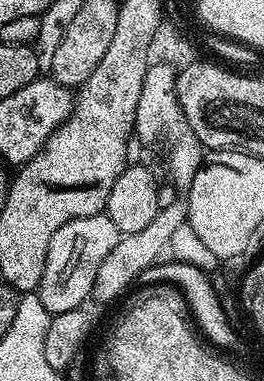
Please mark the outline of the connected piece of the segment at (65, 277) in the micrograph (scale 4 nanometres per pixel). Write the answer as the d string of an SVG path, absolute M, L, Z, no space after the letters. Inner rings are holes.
M105 214L73 218L65 222L53 234L53 242L49 242L49 258L45 258L45 274L41 274L41 282L37 294L49 313L64 312L74 308L82 309L83 303L89 300L94 290L97 272L109 252L117 246L121 233Z

